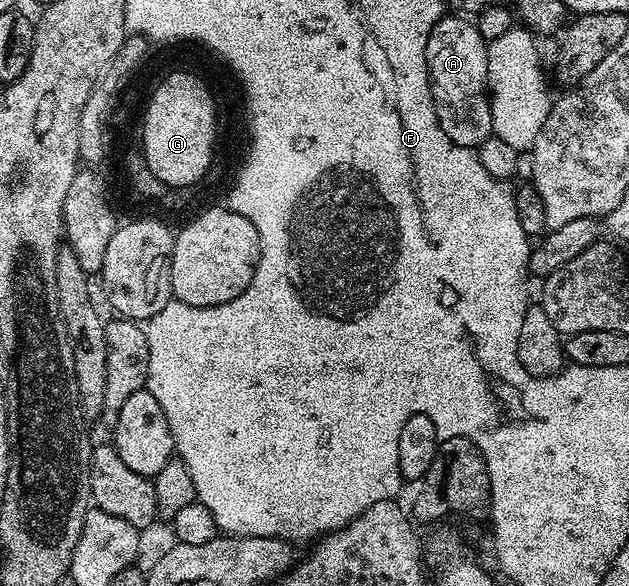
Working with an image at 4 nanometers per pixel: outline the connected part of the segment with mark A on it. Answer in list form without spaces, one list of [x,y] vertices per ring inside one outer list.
[[[446,16],[440,18],[427,40],[427,68],[429,69],[429,83],[435,104],[435,116],[439,116],[439,124],[447,136],[460,146],[476,148],[494,137],[491,124],[491,108],[489,107],[489,81],[487,80],[487,52],[486,40],[479,36],[476,25],[465,16]]]

